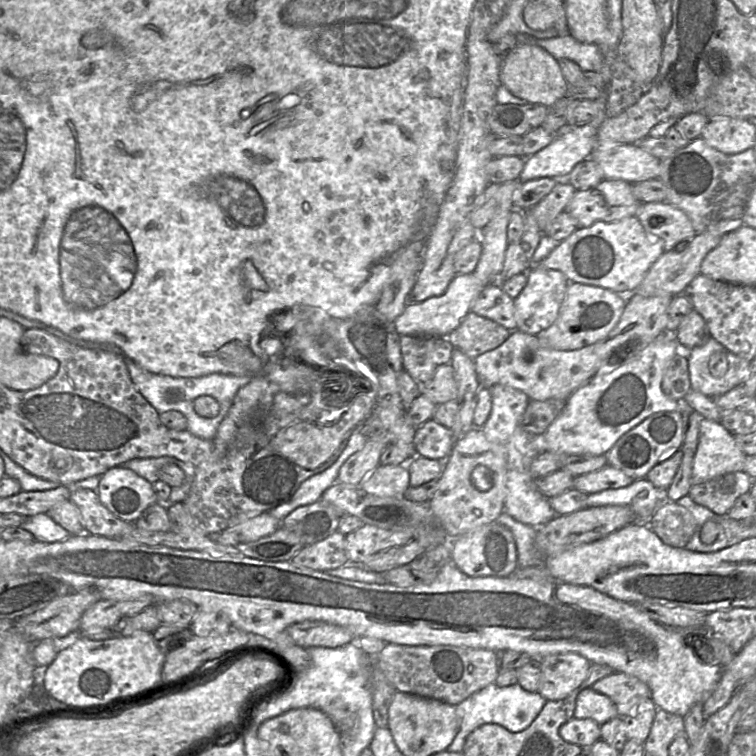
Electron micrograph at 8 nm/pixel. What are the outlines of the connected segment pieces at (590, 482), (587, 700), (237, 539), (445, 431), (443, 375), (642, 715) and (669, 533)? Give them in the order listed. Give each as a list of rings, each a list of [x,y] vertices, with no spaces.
[[[611,465],[576,476],[572,488],[586,494],[600,492],[606,489],[617,489],[630,485],[634,478],[625,474],[622,470]]]
[[[592,687],[580,692],[576,700],[574,717],[592,719],[599,725],[620,716],[615,703],[607,696]]]
[[[263,512],[226,528],[220,533],[217,542],[223,545],[234,545],[255,541],[275,532],[281,523],[280,519]]]
[[[433,418],[415,430],[414,448],[416,455],[424,458],[444,461],[455,442],[453,431]]]
[[[450,363],[438,366],[432,378],[421,384],[421,387],[421,393],[436,405],[451,400],[456,401],[458,395],[454,371]]]
[[[646,698],[640,701],[630,713],[623,717],[628,740],[632,739],[642,744],[645,743],[657,710],[658,707],[653,698]]]
[[[667,499],[660,503],[648,522],[661,541],[673,548],[685,549],[702,528],[685,506]]]

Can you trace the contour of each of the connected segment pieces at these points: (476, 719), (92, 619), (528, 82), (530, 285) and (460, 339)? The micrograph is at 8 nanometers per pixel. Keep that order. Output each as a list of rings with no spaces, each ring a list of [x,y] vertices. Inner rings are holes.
[[[495,682],[487,685],[455,706],[461,725],[447,751],[462,752],[467,736],[484,724],[498,724],[510,732],[525,730],[537,718],[546,701],[538,692],[528,692],[519,683],[506,687],[500,687]]]
[[[153,598],[100,600],[83,613],[77,633],[80,635],[100,633],[115,625],[122,617],[133,616],[153,604]]]
[[[517,44],[512,51],[503,56],[500,81],[514,96],[530,104],[549,107],[567,95],[568,82],[563,77],[558,61],[536,45]]]
[[[532,266],[526,272],[527,282],[521,293],[514,298],[517,329],[521,332],[537,335],[549,328],[557,319],[567,287],[570,284],[563,273],[542,266]]]
[[[470,312],[460,325],[446,338],[456,349],[469,358],[491,351],[500,346],[511,334],[511,331],[497,322]]]

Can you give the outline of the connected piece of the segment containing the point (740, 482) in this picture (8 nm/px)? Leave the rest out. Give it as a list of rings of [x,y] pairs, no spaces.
[[[743,470],[726,473],[692,485],[689,496],[717,515],[726,515],[742,494],[750,492],[754,479]]]

